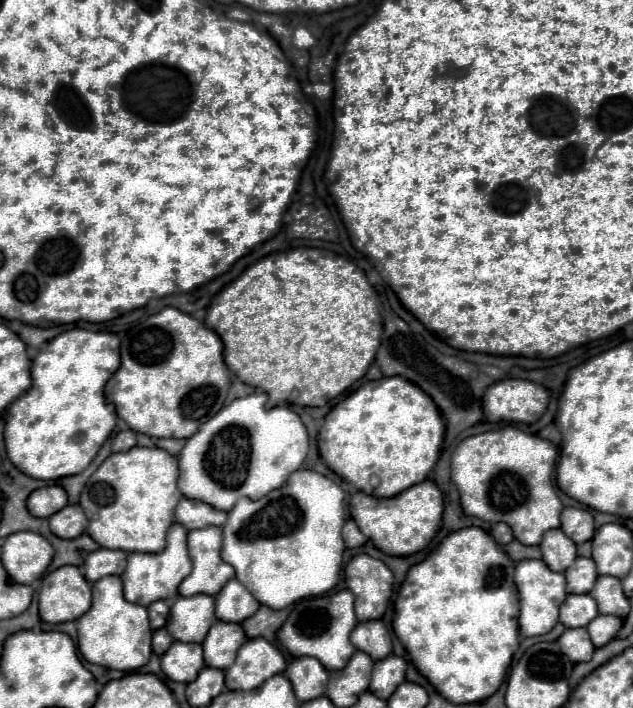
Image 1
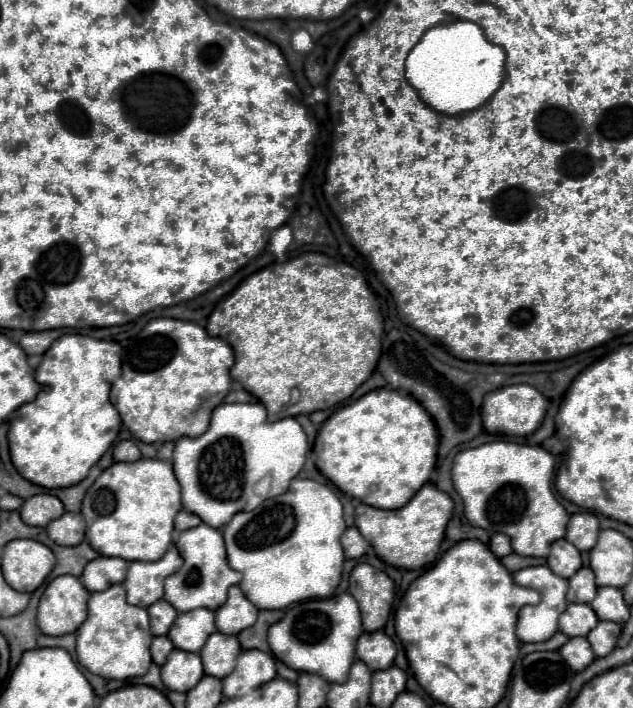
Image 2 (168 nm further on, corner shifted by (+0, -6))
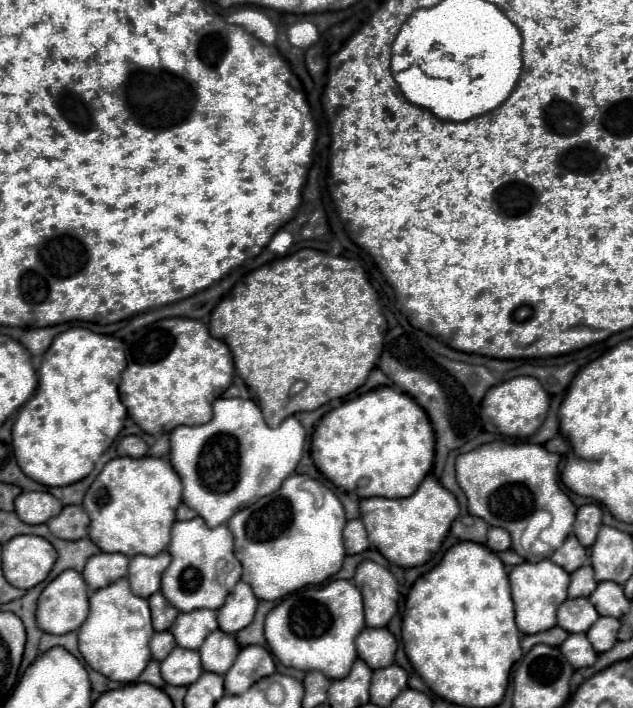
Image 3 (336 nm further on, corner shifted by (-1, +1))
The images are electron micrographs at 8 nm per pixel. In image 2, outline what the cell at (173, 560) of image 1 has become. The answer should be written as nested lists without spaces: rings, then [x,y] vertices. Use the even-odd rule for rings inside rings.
[[[169,547],[165,557],[153,563],[133,561],[123,583],[127,589],[127,601],[139,607],[149,607],[159,601],[163,597],[163,577],[175,573],[181,563],[183,559],[179,557],[179,551],[175,547]]]

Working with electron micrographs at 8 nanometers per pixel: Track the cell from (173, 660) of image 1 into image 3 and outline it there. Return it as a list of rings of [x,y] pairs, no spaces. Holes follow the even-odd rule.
[[[176,646],[164,662],[160,662],[162,678],[172,686],[190,686],[202,674],[200,654],[196,650],[186,650]]]

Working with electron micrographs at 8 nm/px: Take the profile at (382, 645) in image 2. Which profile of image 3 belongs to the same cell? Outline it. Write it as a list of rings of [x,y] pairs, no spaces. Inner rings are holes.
[[[364,628],[356,638],[358,656],[368,662],[372,670],[390,666],[396,654],[396,638],[388,628]]]

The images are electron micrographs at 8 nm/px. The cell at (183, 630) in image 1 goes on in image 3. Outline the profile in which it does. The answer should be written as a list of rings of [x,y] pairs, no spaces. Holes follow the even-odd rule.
[[[198,608],[192,612],[178,614],[176,622],[170,628],[170,632],[176,638],[176,644],[188,650],[198,650],[204,638],[212,630],[218,630],[218,622],[216,622],[216,612],[208,608]]]

